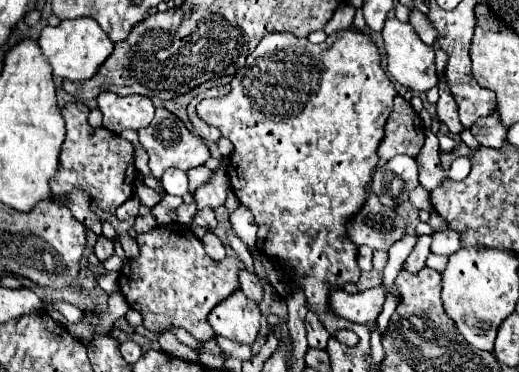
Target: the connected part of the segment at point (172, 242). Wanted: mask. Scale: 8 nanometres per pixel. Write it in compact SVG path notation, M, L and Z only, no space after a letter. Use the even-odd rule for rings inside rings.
M156 226L146 234L138 234L136 242L140 246L140 254L134 260L126 260L124 266L120 268L118 290L124 296L124 300L128 302L128 306L142 314L144 328L150 332L156 332L156 334L162 334L170 328L184 328L186 332L190 332L200 342L214 338L214 330L206 320L208 310L212 310L212 306L216 306L216 302L220 302L220 298L226 298L228 294L232 294L232 290L238 288L236 270L244 264L236 258L230 258L230 256L226 256L222 262L212 260L204 252L202 242L194 236L194 232L190 228Z

